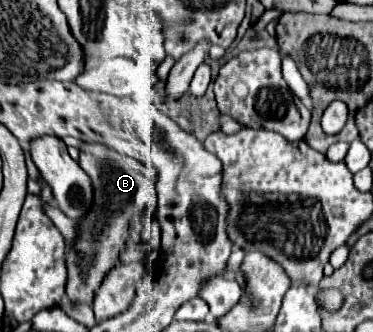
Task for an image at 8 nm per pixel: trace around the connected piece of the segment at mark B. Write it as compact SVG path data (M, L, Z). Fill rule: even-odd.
M82 144L78 164L82 170L88 172L94 184L94 206L92 212L86 214L80 226L80 238L74 248L66 254L68 266L68 284L66 284L66 298L74 302L92 304L96 288L102 284L106 272L118 264L118 254L114 246L124 240L124 230L130 226L132 220L140 220L142 212L156 210L156 170L118 154L102 144Z

